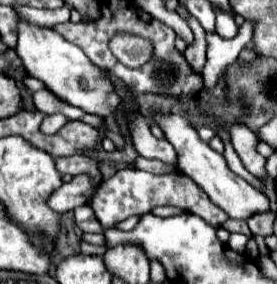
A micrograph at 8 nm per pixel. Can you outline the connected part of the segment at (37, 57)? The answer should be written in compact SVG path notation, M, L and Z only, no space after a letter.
M21 20L19 24L19 40L17 40L17 56L21 58L29 76L39 78L45 86L57 94L61 100L69 102L71 106L81 108L87 114L97 114L101 118L115 116L121 110L121 98L117 98L113 84L107 80L105 72L97 68L75 44L69 44L61 34L39 28Z

